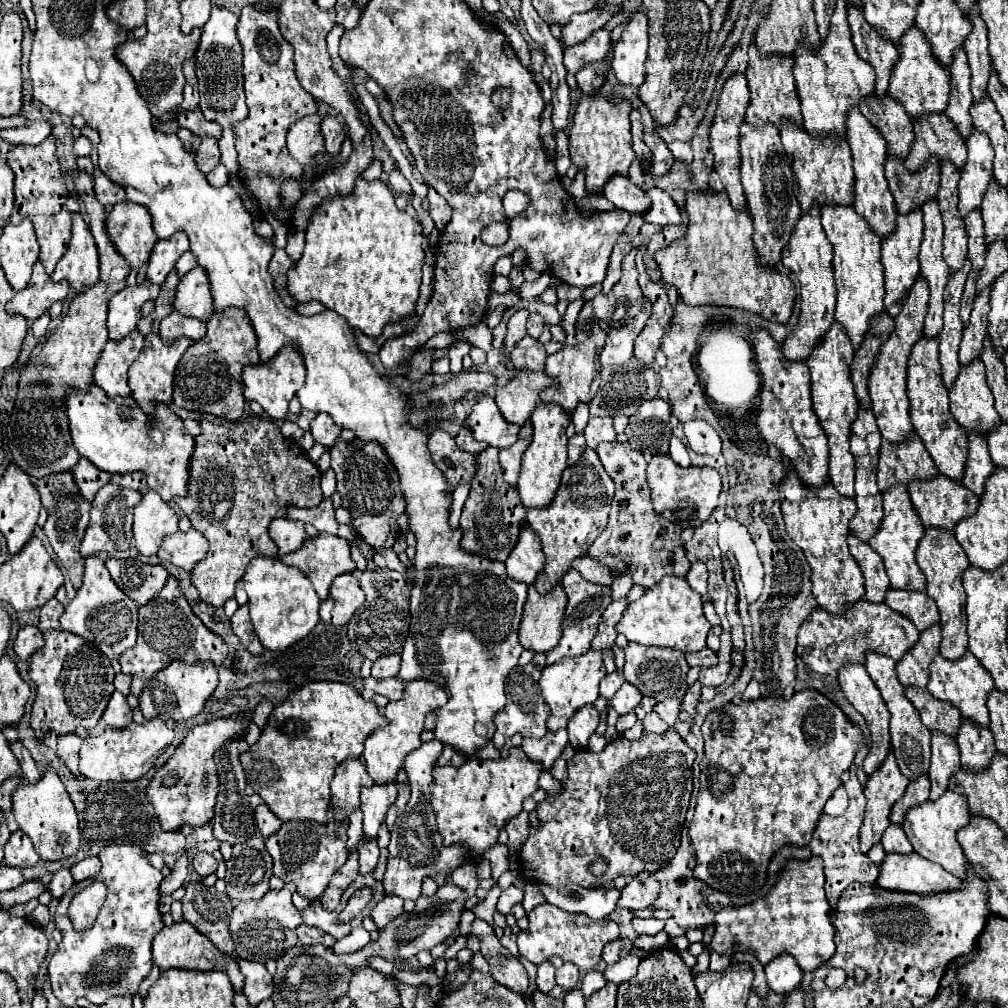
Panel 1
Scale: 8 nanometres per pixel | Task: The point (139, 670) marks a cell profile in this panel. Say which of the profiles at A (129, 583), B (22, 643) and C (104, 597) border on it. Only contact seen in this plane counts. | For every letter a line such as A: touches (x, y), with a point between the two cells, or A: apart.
A: touches (156, 594)
B: apart
C: touches (136, 635)

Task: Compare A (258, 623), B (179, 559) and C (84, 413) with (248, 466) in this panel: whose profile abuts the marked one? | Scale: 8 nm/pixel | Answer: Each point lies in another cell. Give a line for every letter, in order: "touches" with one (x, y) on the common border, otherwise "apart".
A: touches (256, 558)
B: touches (208, 547)
C: touches (189, 472)

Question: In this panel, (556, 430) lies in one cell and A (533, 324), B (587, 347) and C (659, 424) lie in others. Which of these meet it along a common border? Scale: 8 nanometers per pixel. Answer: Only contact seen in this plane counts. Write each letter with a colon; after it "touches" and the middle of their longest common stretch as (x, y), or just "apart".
A: apart
B: touches (555, 404)
C: apart

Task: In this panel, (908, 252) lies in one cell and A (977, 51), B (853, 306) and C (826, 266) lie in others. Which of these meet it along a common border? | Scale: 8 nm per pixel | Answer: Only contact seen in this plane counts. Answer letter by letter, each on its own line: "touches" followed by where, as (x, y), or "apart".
A: apart
B: touches (883, 274)
C: apart

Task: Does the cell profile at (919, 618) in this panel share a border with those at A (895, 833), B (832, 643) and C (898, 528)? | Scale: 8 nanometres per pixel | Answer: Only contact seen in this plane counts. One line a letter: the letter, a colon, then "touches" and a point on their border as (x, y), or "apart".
A: apart
B: touches (902, 615)
C: touches (907, 590)

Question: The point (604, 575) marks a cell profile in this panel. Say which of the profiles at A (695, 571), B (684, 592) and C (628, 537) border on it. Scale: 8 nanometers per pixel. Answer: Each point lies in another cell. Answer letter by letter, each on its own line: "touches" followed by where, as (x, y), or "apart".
A: apart
B: apart
C: touches (603, 564)

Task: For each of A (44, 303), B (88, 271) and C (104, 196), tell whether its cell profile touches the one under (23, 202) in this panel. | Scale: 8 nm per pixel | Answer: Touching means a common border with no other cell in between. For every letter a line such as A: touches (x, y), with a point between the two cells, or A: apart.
A: touches (43, 267)
B: touches (67, 245)
C: apart

